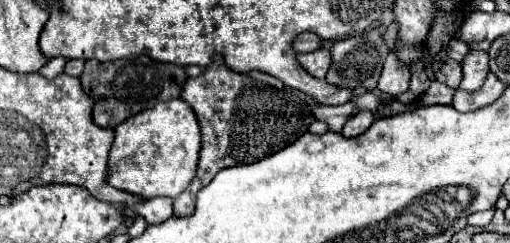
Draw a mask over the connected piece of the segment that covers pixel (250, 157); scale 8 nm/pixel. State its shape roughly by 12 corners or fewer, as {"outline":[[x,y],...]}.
{"outline":[[220,56],[184,82],[202,148],[176,216],[228,166],[286,148],[312,102],[228,70]]}

